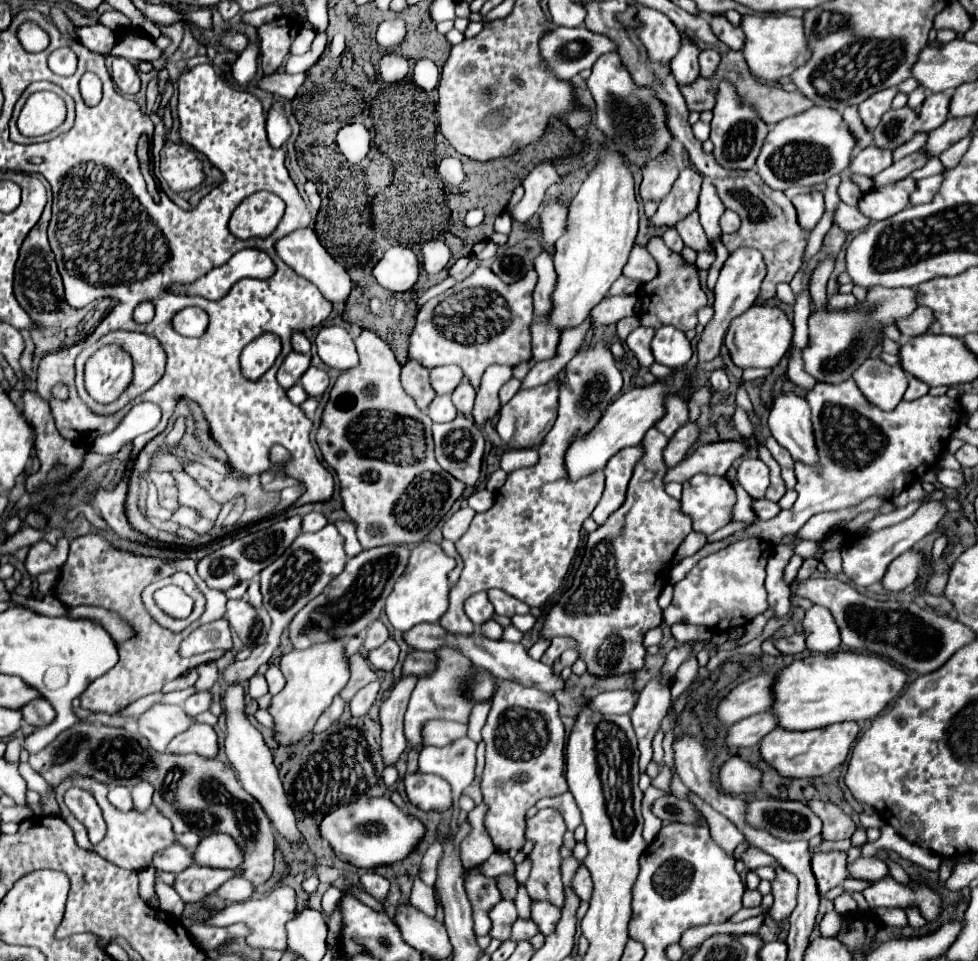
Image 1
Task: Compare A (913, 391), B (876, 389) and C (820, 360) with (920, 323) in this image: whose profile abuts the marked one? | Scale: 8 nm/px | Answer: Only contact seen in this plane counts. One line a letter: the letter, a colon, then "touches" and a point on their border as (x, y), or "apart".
A: apart
B: apart
C: touches (906, 315)

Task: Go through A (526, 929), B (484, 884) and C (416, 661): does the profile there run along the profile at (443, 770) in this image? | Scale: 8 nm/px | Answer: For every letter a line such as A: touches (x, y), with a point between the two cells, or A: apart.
A: apart
B: apart
C: apart

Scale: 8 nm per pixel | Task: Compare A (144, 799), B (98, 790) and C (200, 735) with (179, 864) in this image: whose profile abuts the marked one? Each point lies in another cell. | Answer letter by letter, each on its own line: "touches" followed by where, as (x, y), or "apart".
A: apart
B: touches (158, 851)
C: apart

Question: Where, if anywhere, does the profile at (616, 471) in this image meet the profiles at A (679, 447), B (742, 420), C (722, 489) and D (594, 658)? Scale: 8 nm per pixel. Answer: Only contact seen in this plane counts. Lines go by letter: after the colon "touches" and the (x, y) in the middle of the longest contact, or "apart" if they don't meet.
A: apart
B: apart
C: apart
D: touches (627, 485)

